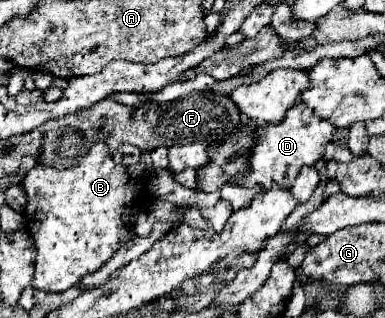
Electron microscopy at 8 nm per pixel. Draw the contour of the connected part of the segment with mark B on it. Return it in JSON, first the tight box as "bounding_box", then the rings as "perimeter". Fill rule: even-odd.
{"bounding_box":[22,141,148,293],"perimeter":[[[96,141],[82,161],[70,169],[56,169],[42,163],[36,163],[22,181],[26,191],[26,207],[24,207],[24,221],[26,229],[34,239],[36,245],[36,273],[32,287],[48,291],[48,293],[62,293],[70,289],[82,275],[96,271],[104,261],[108,261],[122,245],[136,237],[134,233],[134,205],[141,206],[137,201],[126,204],[124,199],[136,199],[136,191],[144,191],[148,179],[140,177],[134,179],[128,173],[128,167],[118,165],[108,155],[108,147],[104,141]]]}

